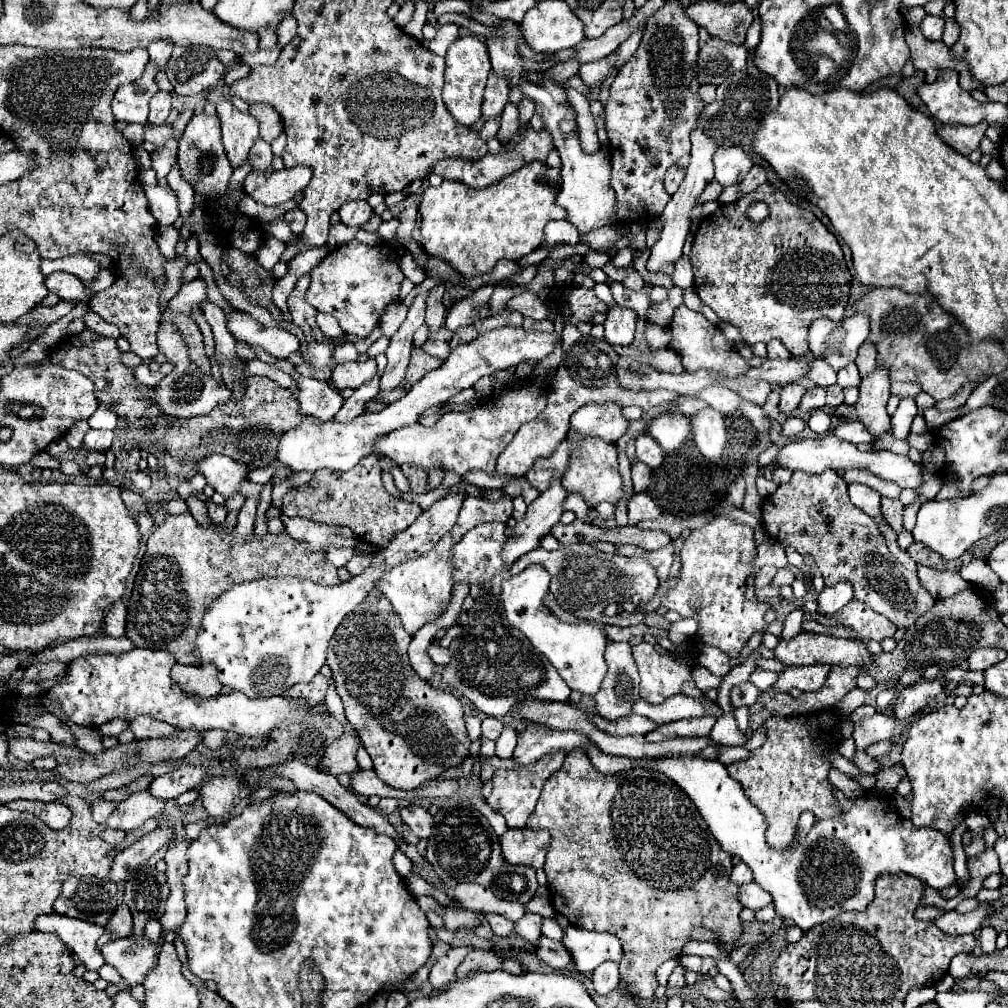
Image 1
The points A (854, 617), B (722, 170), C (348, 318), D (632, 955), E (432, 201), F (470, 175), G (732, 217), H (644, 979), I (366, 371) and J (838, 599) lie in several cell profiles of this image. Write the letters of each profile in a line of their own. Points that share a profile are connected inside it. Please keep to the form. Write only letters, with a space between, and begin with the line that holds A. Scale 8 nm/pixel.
A
B
C
D H
E
F
G
I
J

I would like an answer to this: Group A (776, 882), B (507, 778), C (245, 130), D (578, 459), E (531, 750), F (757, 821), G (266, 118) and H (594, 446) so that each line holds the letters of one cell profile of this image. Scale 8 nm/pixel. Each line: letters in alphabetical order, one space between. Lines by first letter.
A F
B
C
D H
E
G

